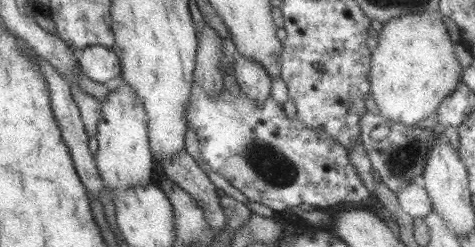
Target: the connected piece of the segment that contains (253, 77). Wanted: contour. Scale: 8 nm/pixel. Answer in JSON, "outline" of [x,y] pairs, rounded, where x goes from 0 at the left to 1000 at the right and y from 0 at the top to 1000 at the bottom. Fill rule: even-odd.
{"outline":[[[509,227],[497,235],[493,283],[505,377],[526,393],[533,417],[554,425],[568,389],[575,344],[575,320],[564,308],[562,283],[537,243]]]}

